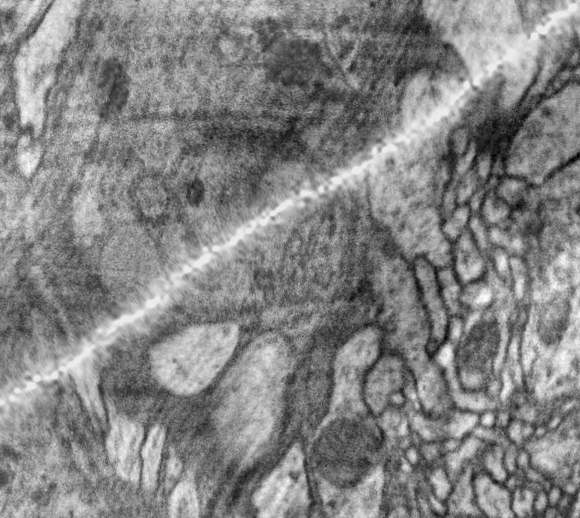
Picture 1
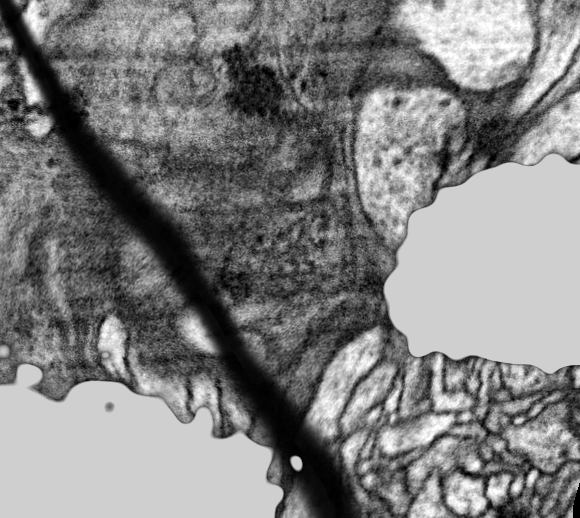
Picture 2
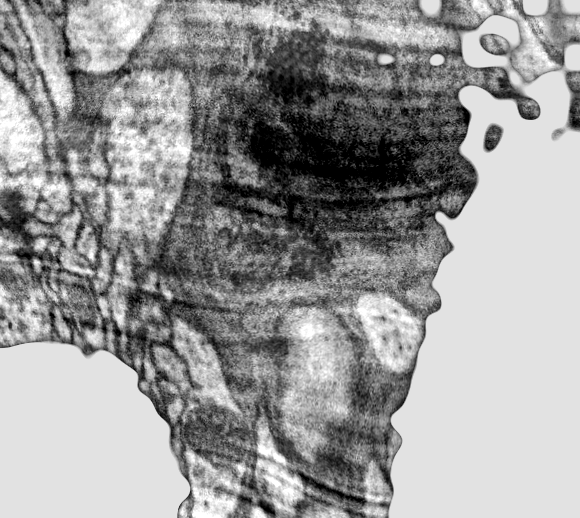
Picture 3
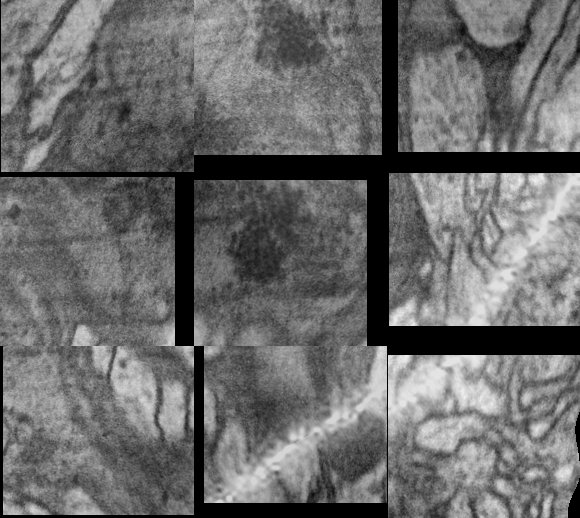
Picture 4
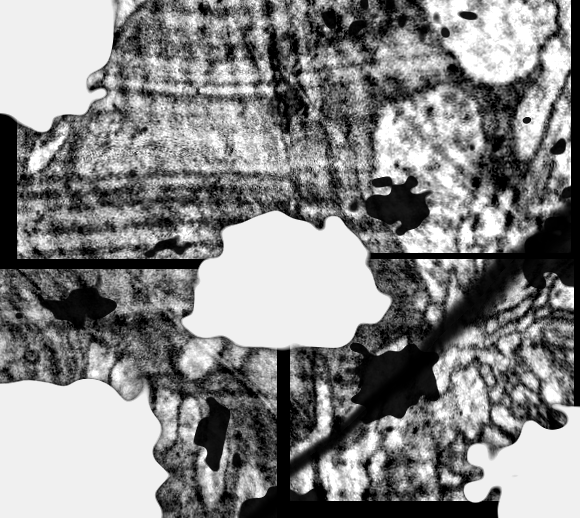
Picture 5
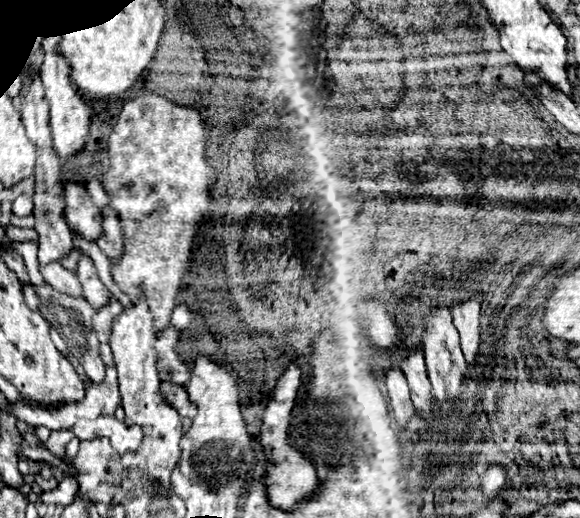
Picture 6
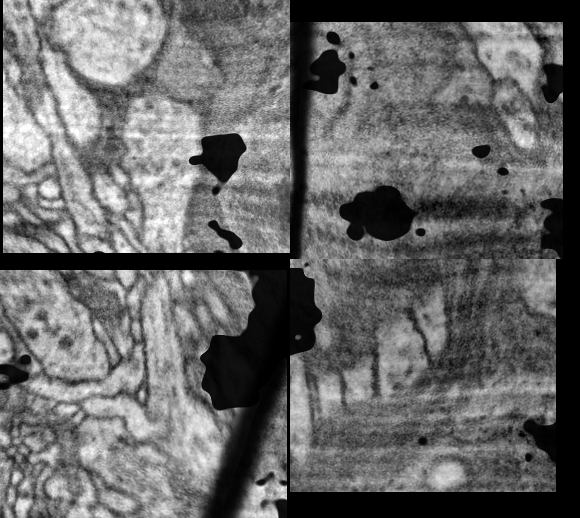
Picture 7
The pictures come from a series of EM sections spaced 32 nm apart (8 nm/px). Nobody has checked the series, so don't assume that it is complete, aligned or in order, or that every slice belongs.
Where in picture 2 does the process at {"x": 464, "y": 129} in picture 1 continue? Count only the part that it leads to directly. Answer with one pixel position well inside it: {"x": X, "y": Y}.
{"x": 456, "y": 141}

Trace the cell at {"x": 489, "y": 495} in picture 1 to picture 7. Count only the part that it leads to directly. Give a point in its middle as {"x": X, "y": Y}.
{"x": 59, "y": 491}

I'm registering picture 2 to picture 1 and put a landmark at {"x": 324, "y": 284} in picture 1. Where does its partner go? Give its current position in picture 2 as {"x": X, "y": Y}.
{"x": 325, "y": 275}

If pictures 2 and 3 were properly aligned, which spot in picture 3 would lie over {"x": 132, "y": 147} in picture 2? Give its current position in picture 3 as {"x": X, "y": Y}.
{"x": 415, "y": 142}

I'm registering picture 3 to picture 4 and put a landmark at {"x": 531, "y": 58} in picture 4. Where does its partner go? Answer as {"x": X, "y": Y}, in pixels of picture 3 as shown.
{"x": 59, "y": 86}

